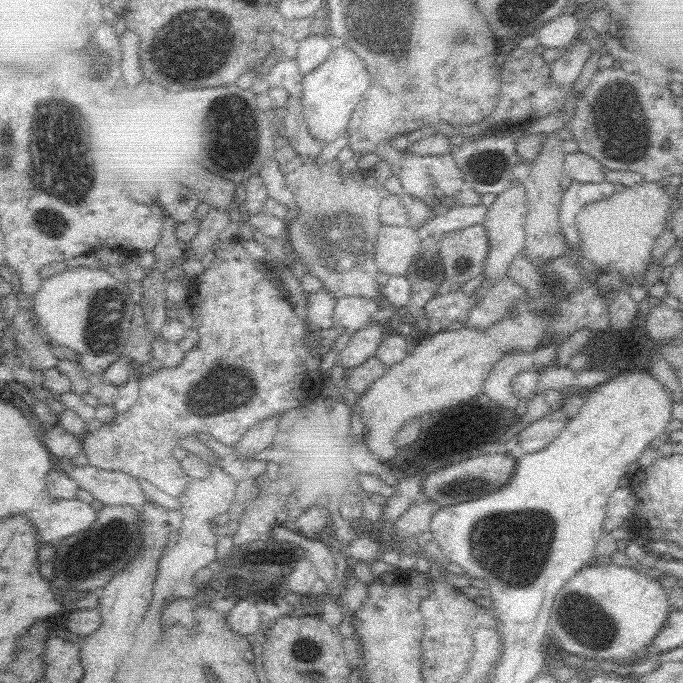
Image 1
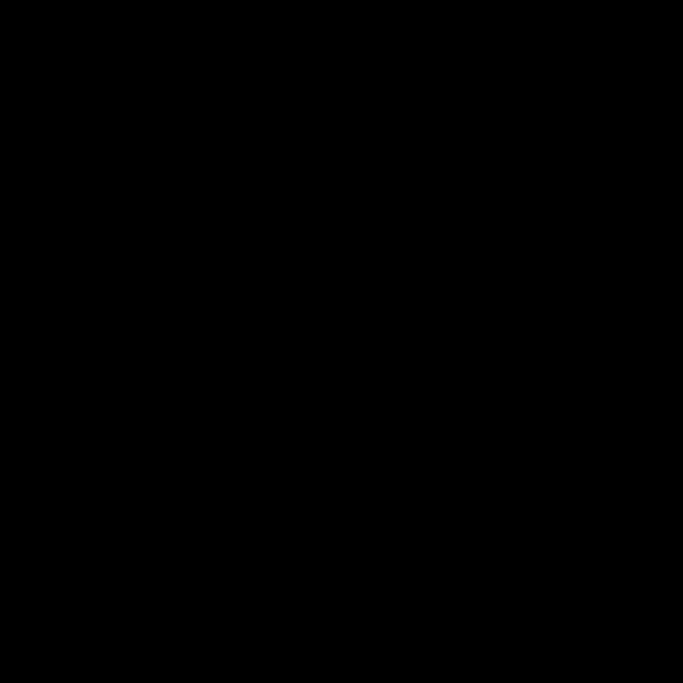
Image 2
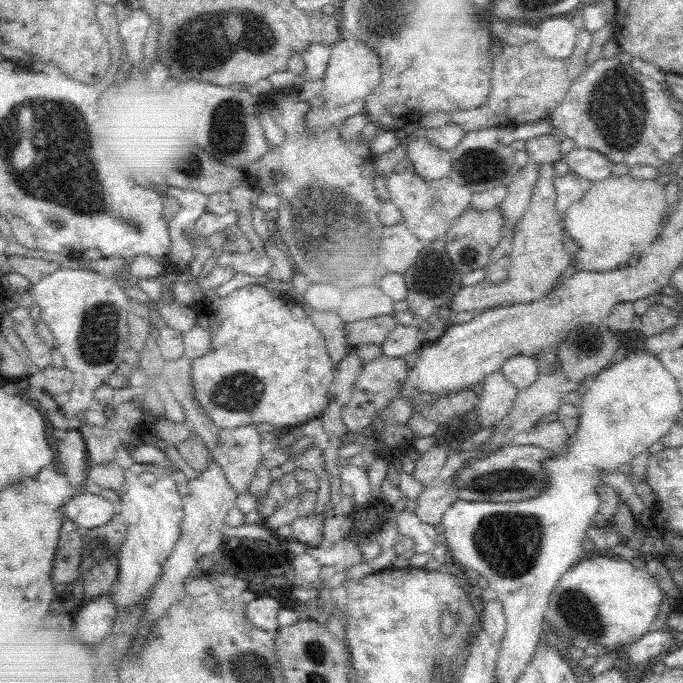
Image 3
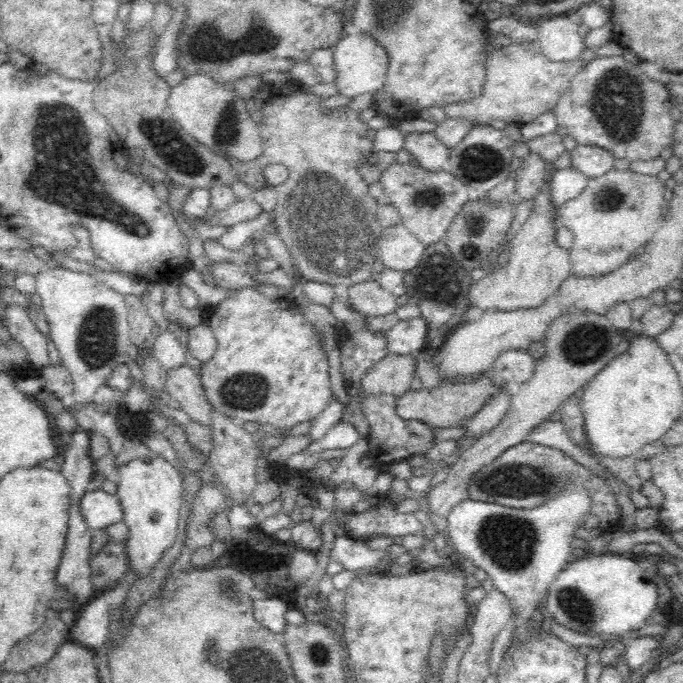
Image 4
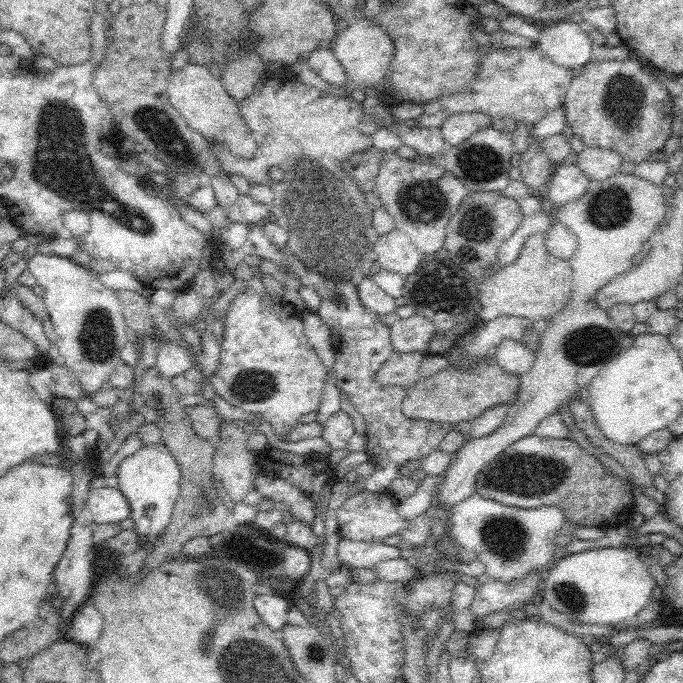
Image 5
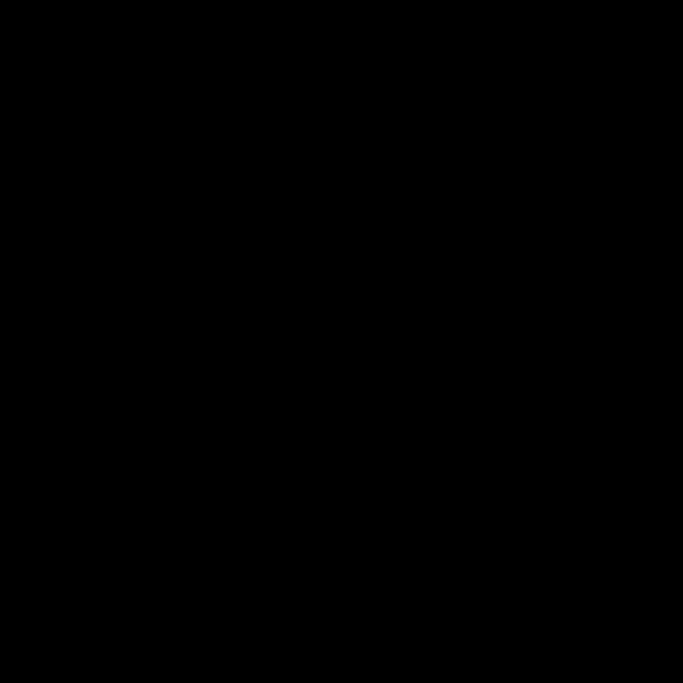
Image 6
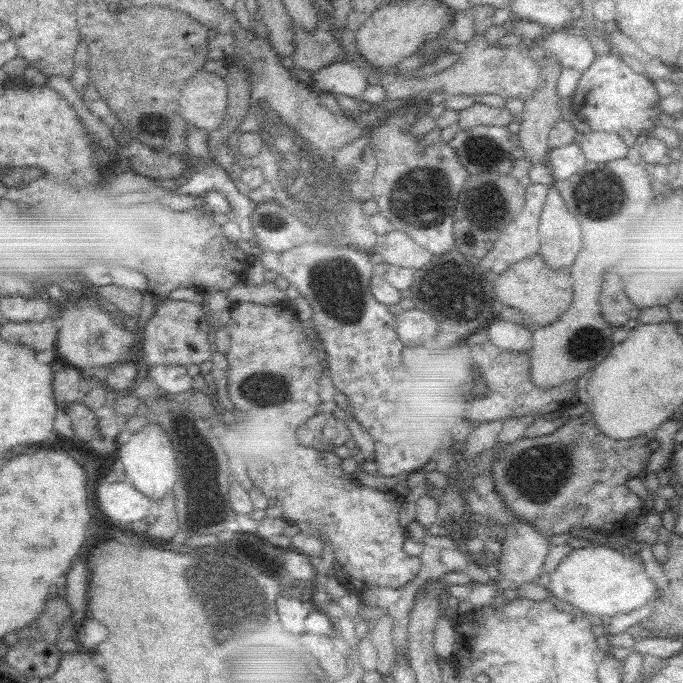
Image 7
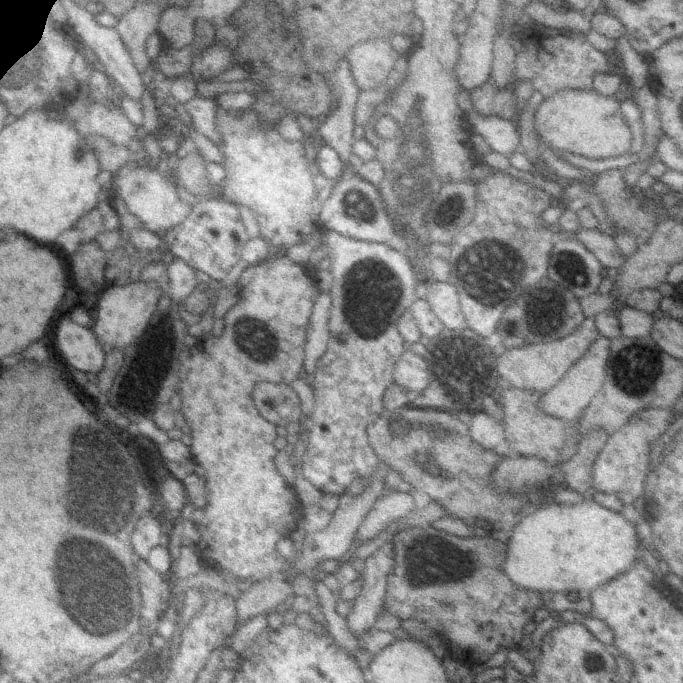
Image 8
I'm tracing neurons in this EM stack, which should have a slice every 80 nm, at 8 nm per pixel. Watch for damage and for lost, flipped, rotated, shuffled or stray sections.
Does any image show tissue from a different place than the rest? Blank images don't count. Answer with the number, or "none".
none

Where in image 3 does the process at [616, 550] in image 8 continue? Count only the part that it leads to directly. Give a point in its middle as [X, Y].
[523, 548]

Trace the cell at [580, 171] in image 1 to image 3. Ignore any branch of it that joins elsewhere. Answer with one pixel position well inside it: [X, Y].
[591, 165]

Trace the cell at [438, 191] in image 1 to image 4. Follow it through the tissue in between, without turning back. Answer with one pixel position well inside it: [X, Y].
[432, 155]

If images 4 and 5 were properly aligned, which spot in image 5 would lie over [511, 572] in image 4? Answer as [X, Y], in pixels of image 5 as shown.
[508, 570]

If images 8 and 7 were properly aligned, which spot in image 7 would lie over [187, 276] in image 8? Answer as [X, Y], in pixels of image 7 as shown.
[178, 379]

